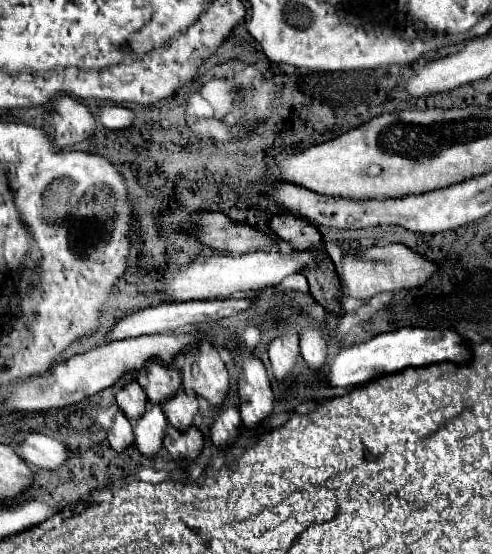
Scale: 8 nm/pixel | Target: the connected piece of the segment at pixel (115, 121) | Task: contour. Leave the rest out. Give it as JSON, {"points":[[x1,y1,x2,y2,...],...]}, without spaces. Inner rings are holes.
{"points":[[107,104,99,110,97,114,97,122,109,130,121,130,121,128,127,128,131,126,133,122,133,112,129,108,123,108,123,106,117,106,117,104]]}

